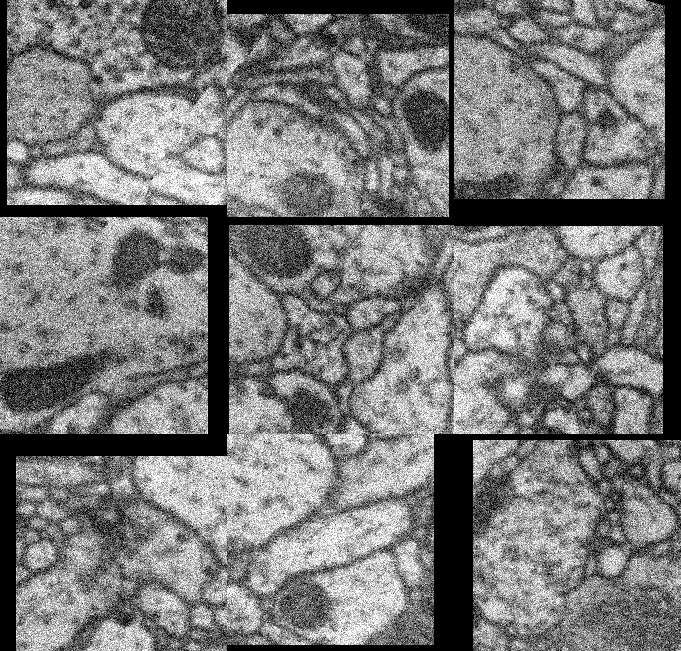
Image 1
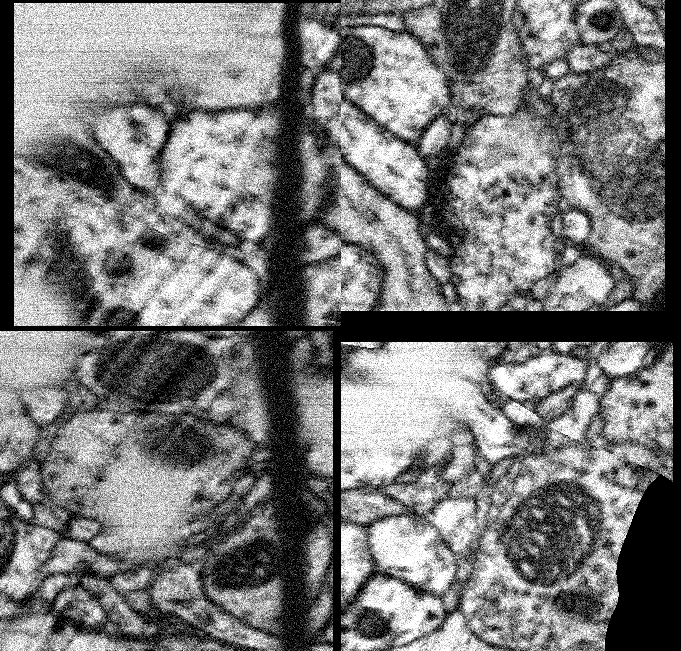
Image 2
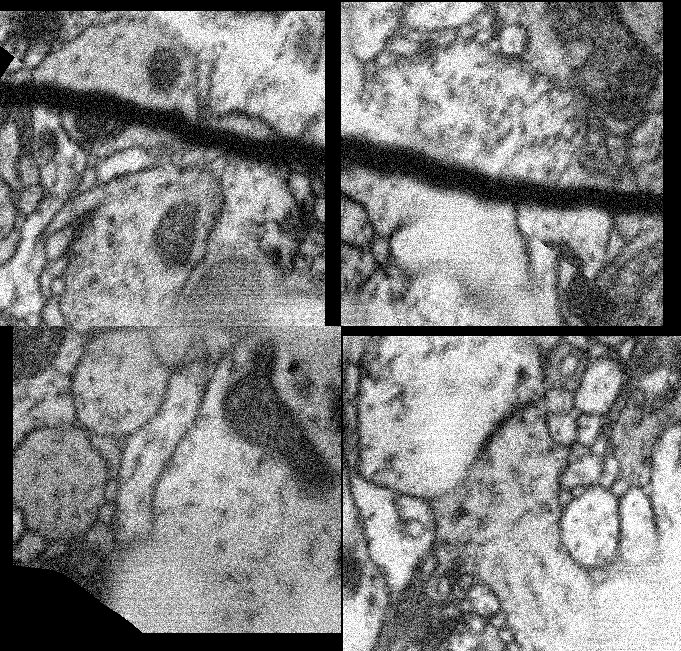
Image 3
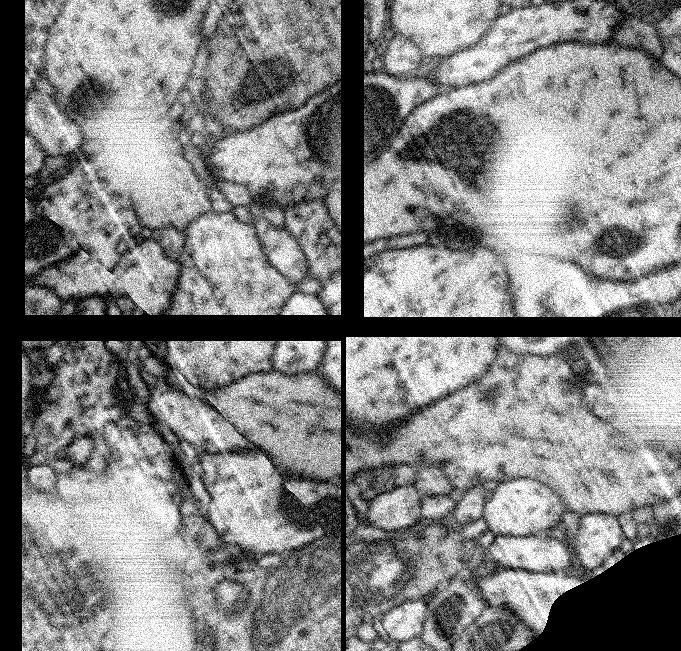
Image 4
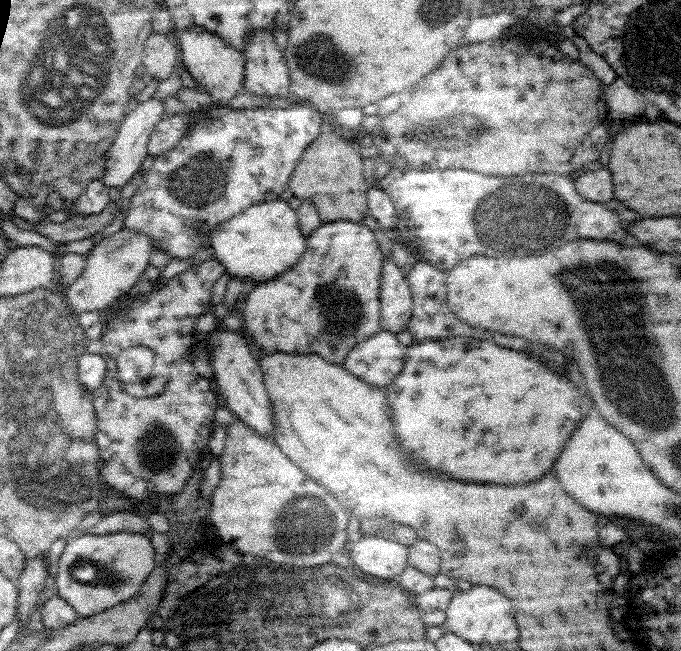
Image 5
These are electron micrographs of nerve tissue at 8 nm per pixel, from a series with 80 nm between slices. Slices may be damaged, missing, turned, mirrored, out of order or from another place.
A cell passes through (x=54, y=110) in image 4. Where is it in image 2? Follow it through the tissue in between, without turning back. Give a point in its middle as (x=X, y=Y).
(x=355, y=567)

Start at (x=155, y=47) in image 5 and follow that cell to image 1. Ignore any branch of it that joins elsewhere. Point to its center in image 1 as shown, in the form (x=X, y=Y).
(x=619, y=276)

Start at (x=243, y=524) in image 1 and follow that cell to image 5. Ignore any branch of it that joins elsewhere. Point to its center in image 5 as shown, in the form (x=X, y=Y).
(x=473, y=410)

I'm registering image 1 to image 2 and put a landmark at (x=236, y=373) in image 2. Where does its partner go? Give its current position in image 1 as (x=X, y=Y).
(x=327, y=271)

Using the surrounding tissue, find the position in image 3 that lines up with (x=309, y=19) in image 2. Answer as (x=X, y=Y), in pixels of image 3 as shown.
(x=626, y=397)

